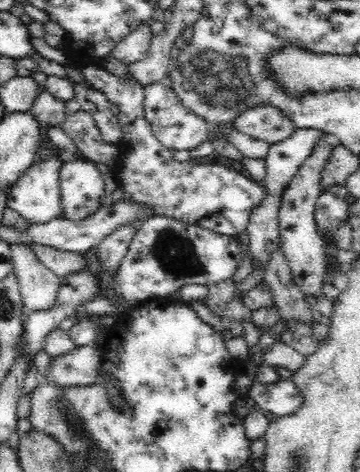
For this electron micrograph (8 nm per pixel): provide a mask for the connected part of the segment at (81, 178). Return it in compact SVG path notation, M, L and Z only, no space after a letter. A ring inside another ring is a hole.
M82 157L63 161L59 172L62 218L84 221L101 207L105 182L95 165Z

